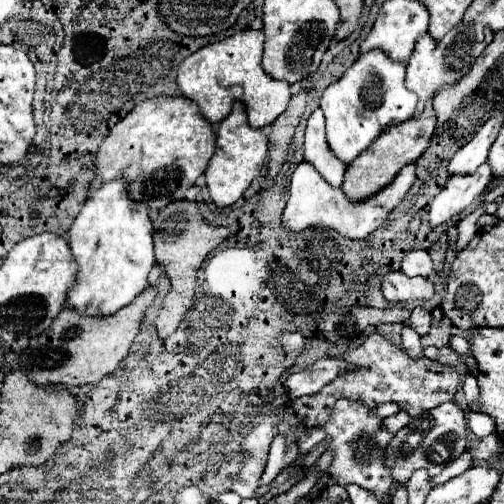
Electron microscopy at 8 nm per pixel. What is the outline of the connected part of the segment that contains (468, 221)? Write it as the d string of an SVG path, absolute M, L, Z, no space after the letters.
M481 202L476 210L458 223L457 254L459 254L477 234L478 229L476 228L476 222L483 214L486 204L486 202Z

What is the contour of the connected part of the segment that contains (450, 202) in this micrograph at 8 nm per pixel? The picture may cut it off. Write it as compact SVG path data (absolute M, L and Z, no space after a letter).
M482 164L482 168L470 176L452 176L432 202L428 218L430 228L434 230L442 224L452 222L454 216L460 216L468 206L474 204L474 200L480 198L490 180L492 176L488 164Z

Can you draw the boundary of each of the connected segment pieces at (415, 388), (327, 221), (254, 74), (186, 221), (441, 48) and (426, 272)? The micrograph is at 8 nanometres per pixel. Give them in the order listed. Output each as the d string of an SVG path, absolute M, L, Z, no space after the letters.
M370 334L362 346L344 352L342 358L356 364L360 370L340 376L338 380L334 380L326 388L322 388L322 392L318 392L318 394L300 396L292 402L294 414L302 420L304 426L312 428L314 424L322 424L322 420L326 420L326 414L330 414L330 408L334 406L334 402L342 396L354 398L354 400L360 398L368 406L396 402L396 404L400 404L402 410L410 412L410 416L416 418L422 412L426 412L442 402L452 402L456 386L460 382L460 376L456 370L452 370L440 362L428 360L428 358L410 360L410 356L406 356L404 350L396 348L390 340L386 340L380 334Z
M300 162L292 174L288 204L282 214L282 228L288 234L296 236L296 234L302 234L306 228L318 226L318 228L336 230L344 238L364 240L374 230L378 230L388 220L388 214L404 200L404 196L408 194L410 186L416 178L414 172L416 172L416 164L408 164L406 168L402 168L402 172L396 176L396 180L384 188L384 192L378 192L378 196L374 196L374 200L366 200L366 204L350 204L350 202L346 202L346 196L342 196L342 188L338 188L338 190L330 188L330 184L326 184L326 180L322 180L322 176L316 172L316 168L312 164Z
M244 28L234 36L212 42L188 58L178 66L178 88L182 94L194 102L198 102L202 116L212 124L224 120L230 114L230 108L236 100L246 104L250 126L264 128L272 124L286 108L290 100L290 84L286 80L276 80L262 68L262 48L264 48L264 32Z
M174 200L164 210L160 210L160 216L154 220L154 250L156 260L166 268L166 274L170 280L182 276L192 278L196 276L200 264L206 260L206 256L224 244L230 236L230 228L226 226L212 226L204 220L200 214L200 204L190 200Z
M458 24L458 28L452 28L440 42L432 40L428 34L420 36L414 56L410 58L410 64L408 64L406 88L412 90L414 94L418 94L420 102L434 98L440 90L444 90L446 86L458 84L470 72L472 64L482 54L482 50L492 42L492 38L494 38L494 32L486 30L486 38L482 42L478 42L474 30L464 24Z
M426 250L408 252L402 260L402 272L406 276L422 276L428 278L432 274L432 258Z

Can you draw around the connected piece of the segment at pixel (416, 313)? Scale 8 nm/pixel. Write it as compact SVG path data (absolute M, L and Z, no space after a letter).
M414 308L414 310L412 310L412 316L410 316L410 320L408 320L406 324L408 324L410 328L418 330L420 336L424 336L424 334L430 330L430 320L432 320L432 314L430 314L430 312L426 312L426 310L422 310L422 308Z

